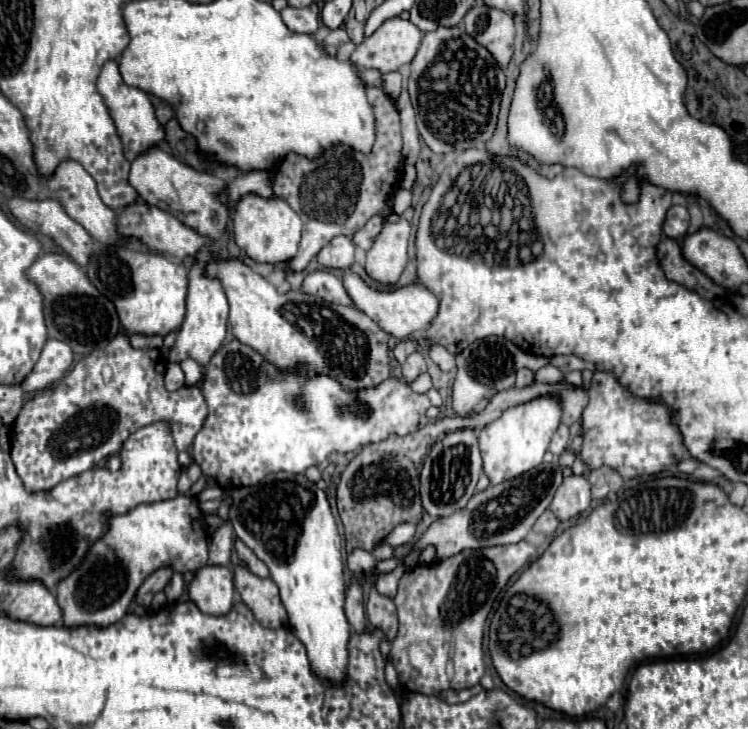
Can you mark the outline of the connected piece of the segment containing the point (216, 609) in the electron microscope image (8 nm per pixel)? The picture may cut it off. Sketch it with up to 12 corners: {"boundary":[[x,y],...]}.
{"boundary":[[229,566],[193,572],[189,598],[205,614],[227,614],[235,600]]}

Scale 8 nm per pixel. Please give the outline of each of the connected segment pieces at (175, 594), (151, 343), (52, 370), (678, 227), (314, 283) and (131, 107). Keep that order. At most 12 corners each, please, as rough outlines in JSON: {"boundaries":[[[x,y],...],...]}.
{"boundaries":[[[173,574],[173,582],[165,588],[169,602],[183,594],[183,576]],[[129,336],[133,348],[161,348],[161,336]],[[47,340],[21,382],[25,392],[49,388],[73,362],[73,350]],[[671,206],[663,234],[681,240],[689,228],[685,206]],[[309,272],[301,290],[327,302],[353,306],[339,276]],[[117,62],[97,90],[133,162],[165,140],[149,96],[123,84]]]}

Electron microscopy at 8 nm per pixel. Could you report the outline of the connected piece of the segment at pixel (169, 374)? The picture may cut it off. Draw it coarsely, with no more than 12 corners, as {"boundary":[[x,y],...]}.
{"boundary":[[169,364],[165,388],[173,392],[187,386],[179,364]]}

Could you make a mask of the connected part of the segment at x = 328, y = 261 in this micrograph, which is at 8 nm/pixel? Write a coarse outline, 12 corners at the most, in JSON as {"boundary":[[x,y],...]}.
{"boundary":[[337,236],[317,254],[327,268],[345,270],[353,264],[351,238]]}

